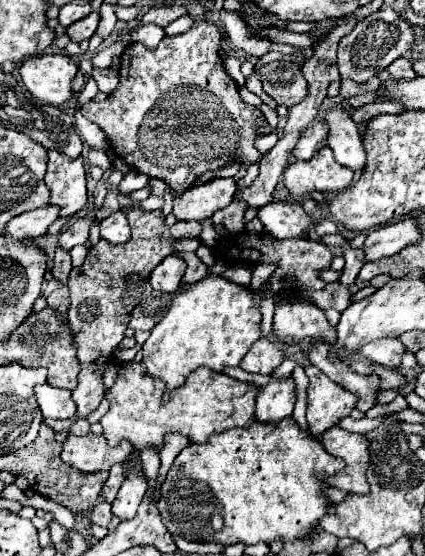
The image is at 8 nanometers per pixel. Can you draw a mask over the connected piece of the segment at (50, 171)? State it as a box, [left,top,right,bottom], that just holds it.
[45,150,87,216]

